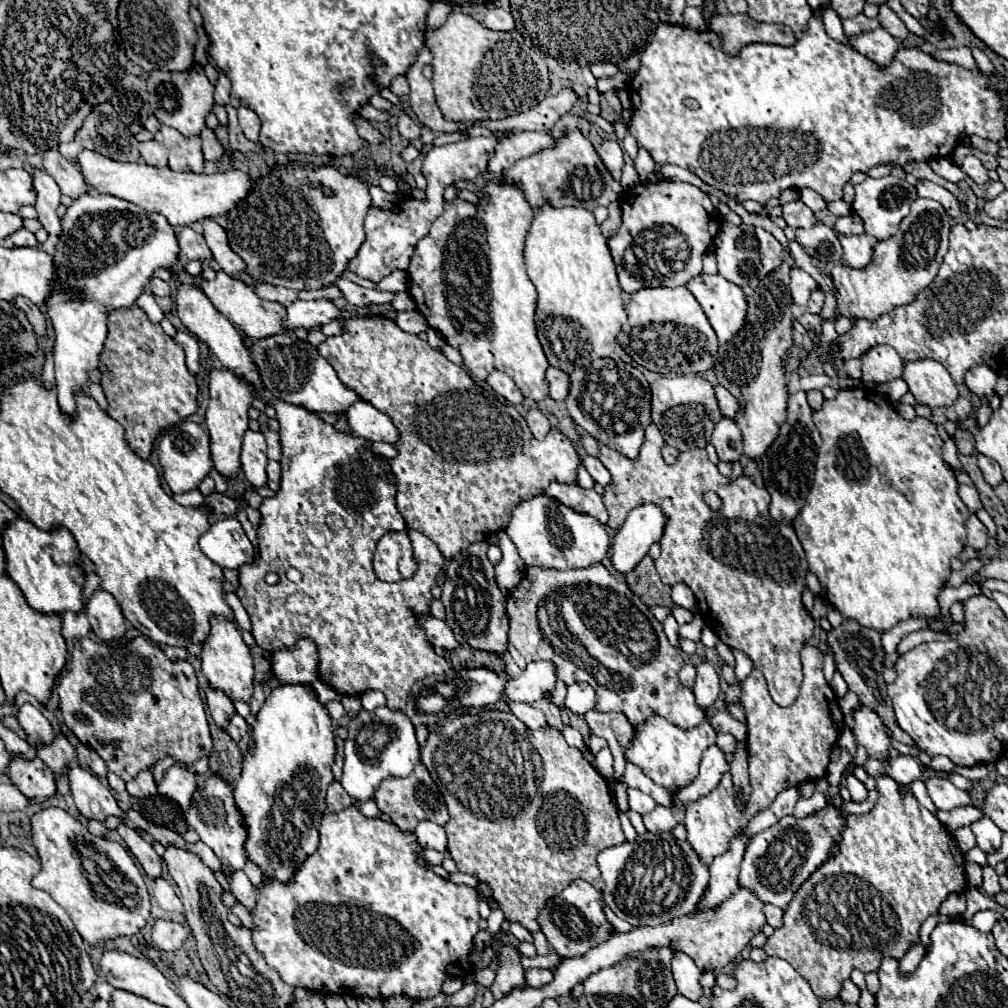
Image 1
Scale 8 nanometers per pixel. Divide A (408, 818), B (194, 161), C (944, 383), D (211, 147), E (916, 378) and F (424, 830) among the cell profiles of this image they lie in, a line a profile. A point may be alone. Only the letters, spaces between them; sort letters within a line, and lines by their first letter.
A
B
C E
D
F

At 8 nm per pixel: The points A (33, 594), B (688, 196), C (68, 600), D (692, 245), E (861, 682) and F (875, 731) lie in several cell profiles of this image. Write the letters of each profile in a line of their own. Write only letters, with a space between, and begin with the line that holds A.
A C
B D
E
F

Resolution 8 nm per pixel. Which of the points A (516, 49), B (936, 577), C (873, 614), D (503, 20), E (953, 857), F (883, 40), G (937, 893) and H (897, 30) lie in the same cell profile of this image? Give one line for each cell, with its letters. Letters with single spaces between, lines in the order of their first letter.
A
B C
D
E G
F
H

